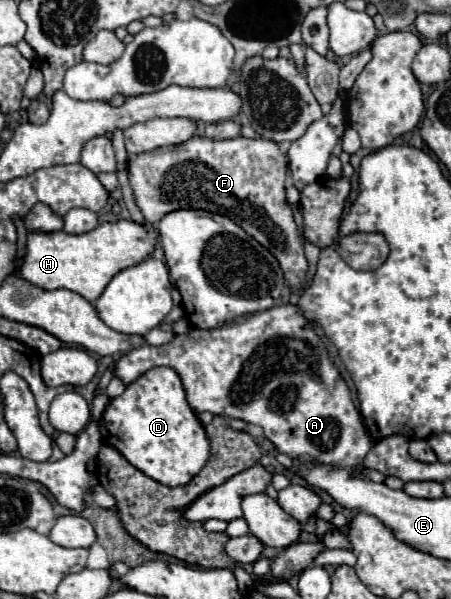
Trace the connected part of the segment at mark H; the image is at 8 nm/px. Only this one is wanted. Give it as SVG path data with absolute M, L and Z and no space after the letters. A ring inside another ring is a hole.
M132 220L104 222L92 232L80 236L68 234L64 230L28 232L26 252L22 256L18 272L26 282L42 290L66 288L74 294L80 294L88 302L96 302L96 298L104 292L106 284L120 270L146 260L154 252L154 246L156 246L156 234L146 224L140 226Z

